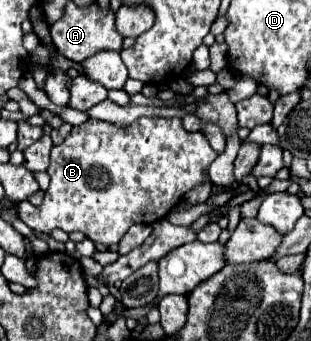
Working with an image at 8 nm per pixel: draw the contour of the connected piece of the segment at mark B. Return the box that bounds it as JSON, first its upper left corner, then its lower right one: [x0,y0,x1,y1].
[19,116,218,246]

